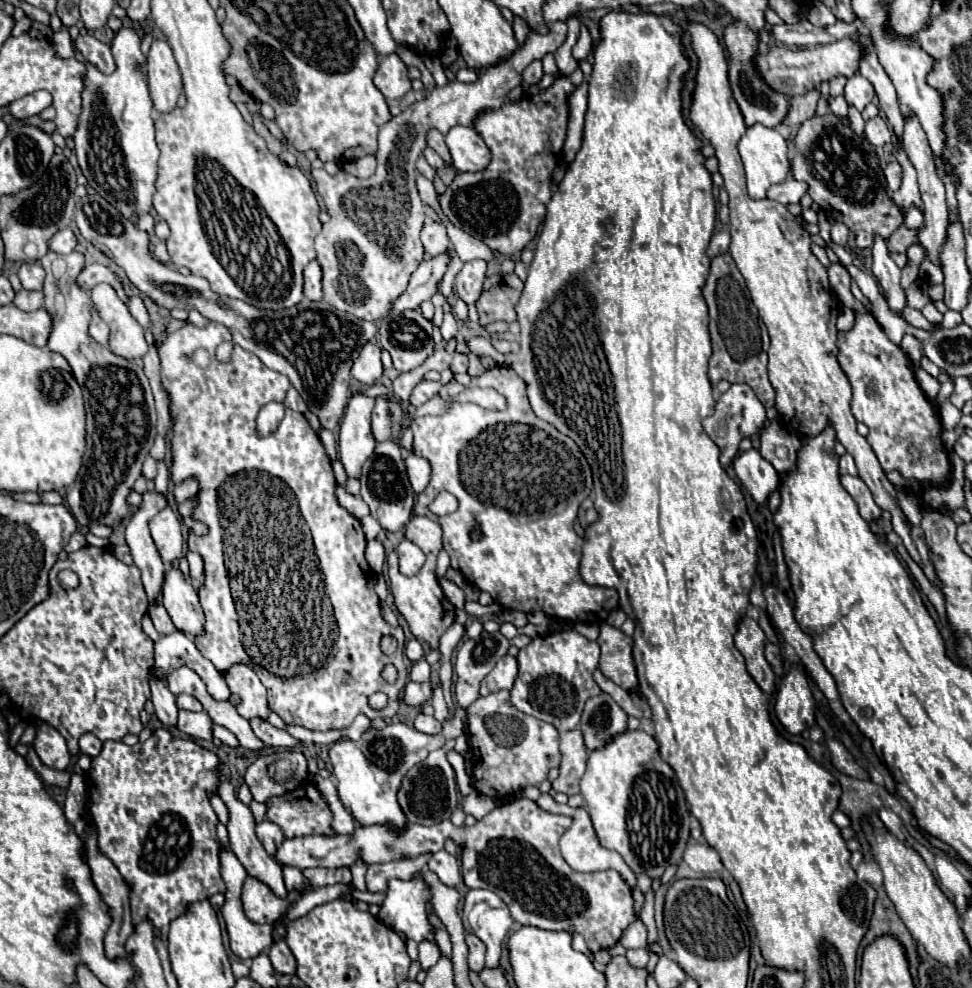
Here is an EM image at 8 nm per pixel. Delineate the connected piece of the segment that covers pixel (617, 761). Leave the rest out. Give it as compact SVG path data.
M628 729L614 735L602 749L592 749L588 753L586 773L580 779L580 795L586 801L586 811L594 823L596 835L600 835L600 843L618 851L636 875L648 873L652 879L658 879L668 865L678 865L690 835L690 813L684 791L678 785L672 767L660 757L652 735L640 729Z

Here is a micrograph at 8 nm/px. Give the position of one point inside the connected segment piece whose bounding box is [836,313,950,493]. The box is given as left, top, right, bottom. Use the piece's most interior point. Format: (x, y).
(904, 430)

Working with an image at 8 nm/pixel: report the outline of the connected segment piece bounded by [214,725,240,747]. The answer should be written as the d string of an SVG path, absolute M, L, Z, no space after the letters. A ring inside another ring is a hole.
M214 725L214 737L218 737L224 745L228 745L228 747L240 747L240 743L238 743L238 739L226 729L226 727L220 727L220 725Z

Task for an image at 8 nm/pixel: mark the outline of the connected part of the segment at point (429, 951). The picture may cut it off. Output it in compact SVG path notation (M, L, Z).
M422 941L420 945L418 945L418 949L420 949L420 963L422 963L422 969L430 969L438 959L440 959L440 949L438 949L438 945L436 943L432 943L432 941Z

